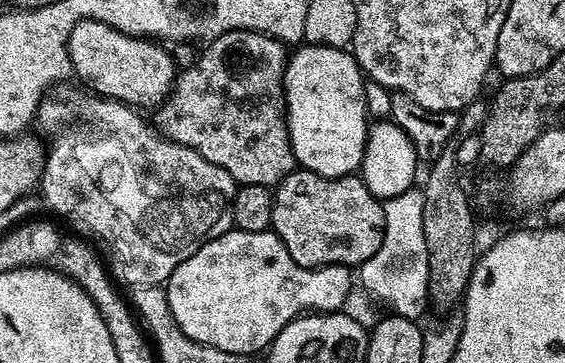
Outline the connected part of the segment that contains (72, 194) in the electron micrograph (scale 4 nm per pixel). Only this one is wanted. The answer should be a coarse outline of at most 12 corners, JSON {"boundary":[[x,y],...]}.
{"boundary":[[53,87],[72,125],[43,203],[163,285],[233,227],[238,185],[121,100]]}

